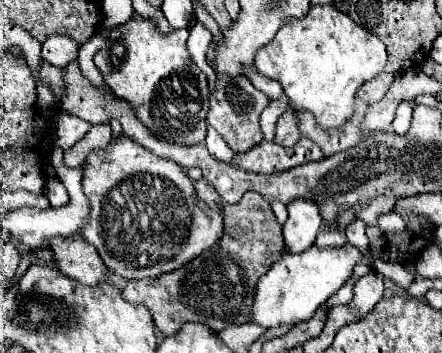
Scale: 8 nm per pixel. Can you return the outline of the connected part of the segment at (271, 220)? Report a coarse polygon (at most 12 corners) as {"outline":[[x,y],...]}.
{"outline":[[197,197],[223,237],[159,279],[129,281],[159,331],[249,321],[261,275],[285,255],[269,201]]}

